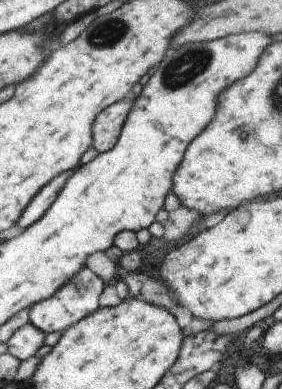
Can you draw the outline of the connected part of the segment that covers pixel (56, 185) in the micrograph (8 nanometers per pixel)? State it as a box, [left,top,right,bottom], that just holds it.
[17,170,75,230]

